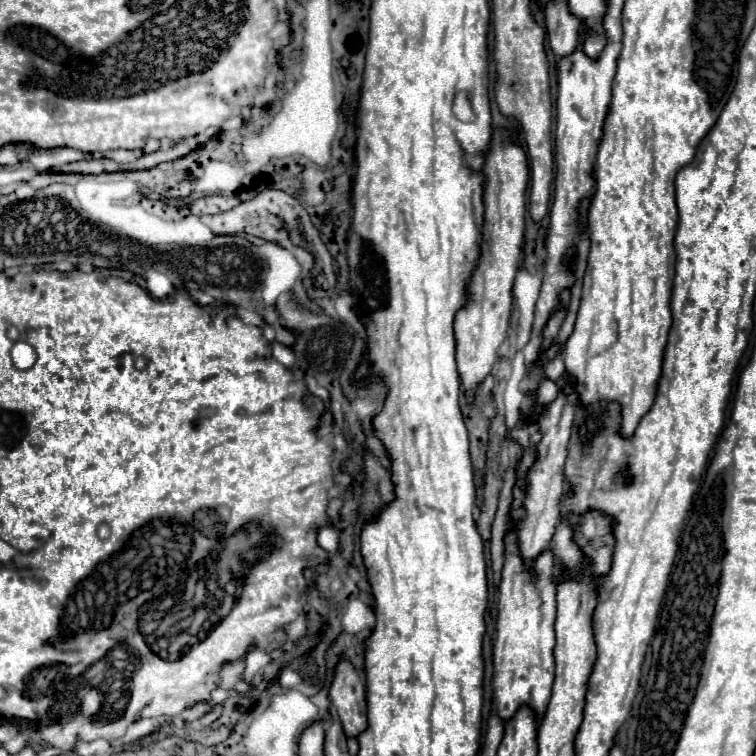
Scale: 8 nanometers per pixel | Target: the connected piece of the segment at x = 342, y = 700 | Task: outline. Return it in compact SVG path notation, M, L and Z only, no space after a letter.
M346 660L336 668L336 678L330 686L330 702L348 738L358 738L358 734L368 728L364 678Z

